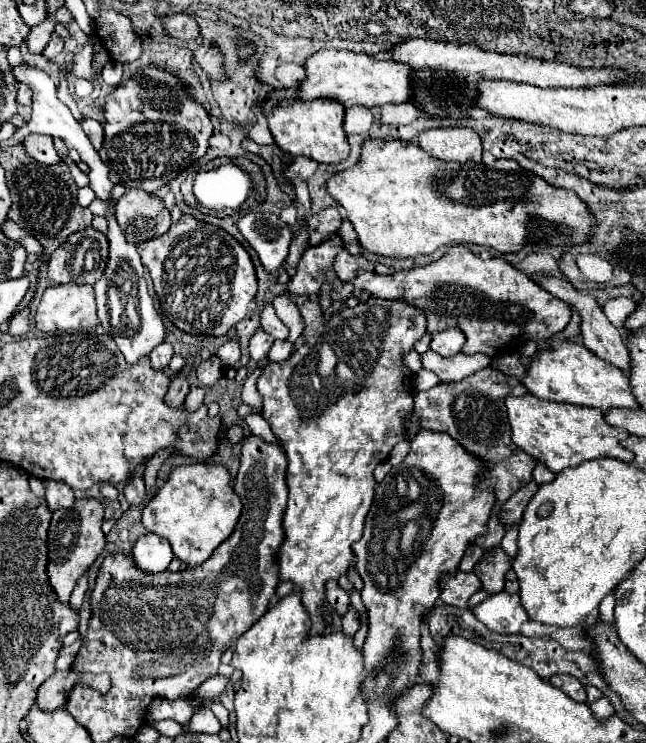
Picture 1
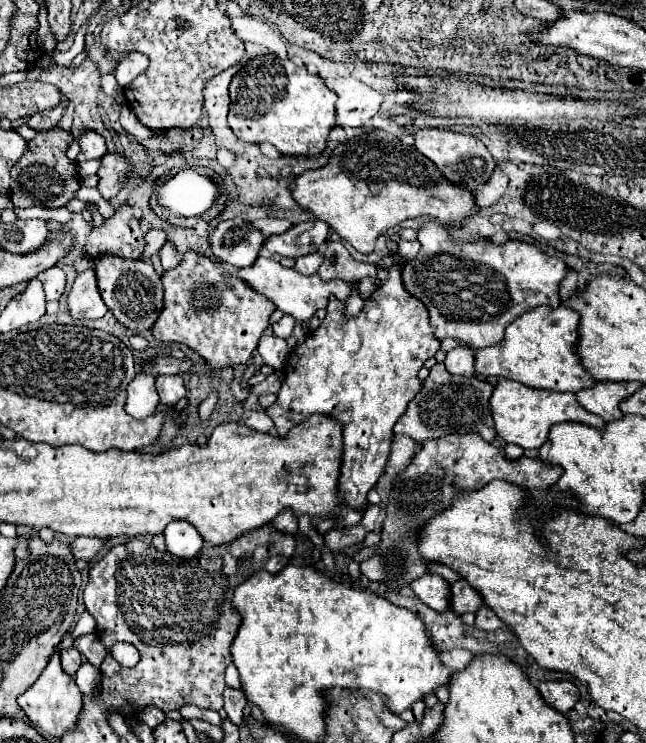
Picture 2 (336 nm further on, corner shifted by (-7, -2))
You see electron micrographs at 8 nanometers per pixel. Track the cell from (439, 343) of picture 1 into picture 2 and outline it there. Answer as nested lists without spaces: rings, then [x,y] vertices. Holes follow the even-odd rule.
[[[453,348],[447,352],[445,358],[445,368],[451,374],[459,374],[459,376],[475,376],[475,368],[473,368],[473,350],[469,348]]]

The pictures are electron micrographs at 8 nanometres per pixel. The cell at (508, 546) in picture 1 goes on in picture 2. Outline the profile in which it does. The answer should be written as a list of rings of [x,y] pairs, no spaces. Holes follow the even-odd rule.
[[[481,608],[479,612],[477,612],[477,616],[475,616],[475,626],[477,628],[481,628],[481,630],[499,630],[499,628],[503,628],[503,622],[497,618],[497,614],[491,610],[491,608]]]

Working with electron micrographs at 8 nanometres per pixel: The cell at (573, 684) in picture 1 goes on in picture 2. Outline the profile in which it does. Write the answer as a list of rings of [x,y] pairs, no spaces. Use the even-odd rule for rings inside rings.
[[[555,680],[555,682],[541,682],[539,692],[543,700],[561,714],[567,714],[579,702],[579,690],[569,680]]]

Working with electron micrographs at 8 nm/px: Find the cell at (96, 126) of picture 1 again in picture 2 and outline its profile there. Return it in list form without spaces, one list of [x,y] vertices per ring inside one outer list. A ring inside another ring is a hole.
[[[85,132],[79,146],[81,146],[81,152],[77,157],[78,163],[87,162],[87,160],[101,160],[107,154],[105,140],[97,132]]]

